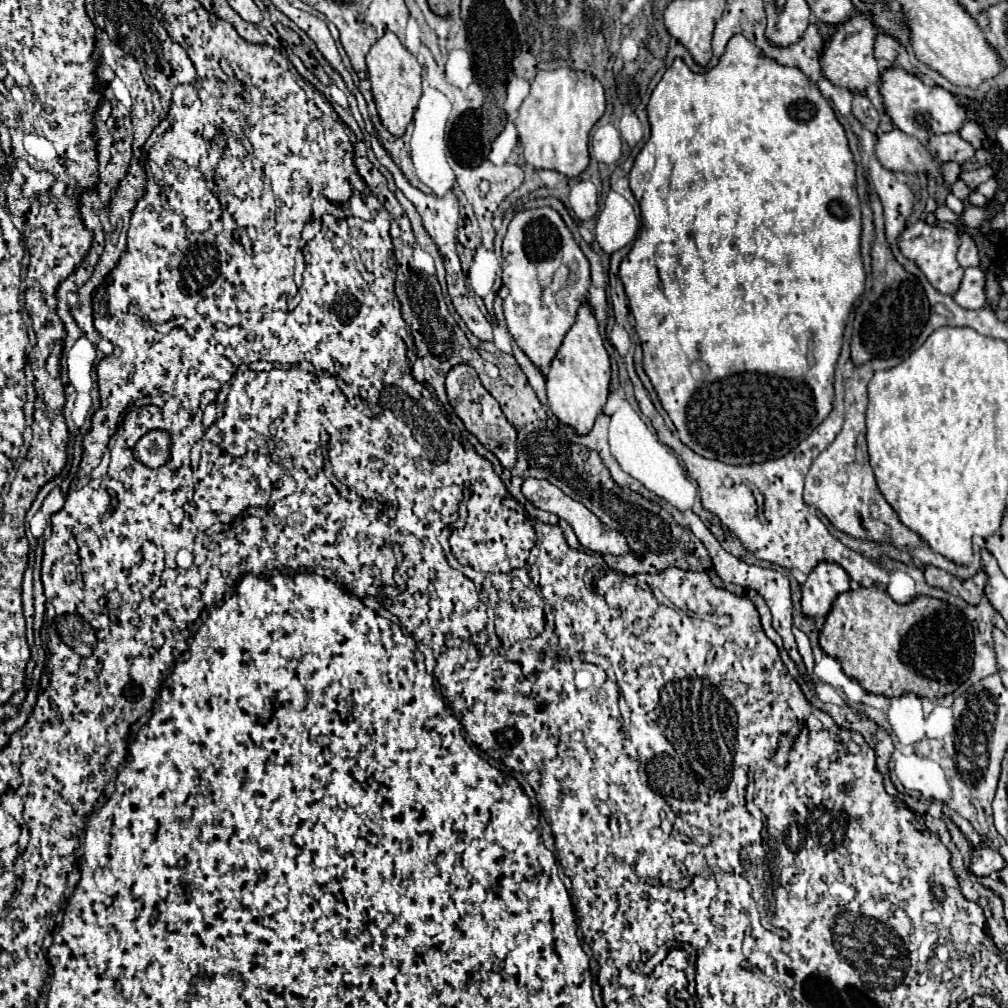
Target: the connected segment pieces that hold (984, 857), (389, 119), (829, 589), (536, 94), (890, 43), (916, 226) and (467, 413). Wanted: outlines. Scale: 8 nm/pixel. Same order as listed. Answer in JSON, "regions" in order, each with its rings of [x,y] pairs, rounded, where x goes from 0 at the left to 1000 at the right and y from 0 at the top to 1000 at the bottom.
{"regions":[[[[970,839],[966,841],[964,847],[964,857],[962,863],[966,869],[982,869],[984,865],[990,865],[998,859],[996,851],[990,847],[990,843],[982,841],[982,839]]],[[[383,32],[367,48],[363,63],[365,63],[365,79],[369,81],[371,101],[381,127],[391,135],[399,135],[403,131],[403,125],[409,121],[409,113],[419,95],[419,65],[415,58],[389,32]]],[[[813,558],[796,579],[796,607],[806,613],[817,613],[831,589],[843,583],[843,573],[833,560]]],[[[567,67],[536,69],[528,79],[526,93],[518,101],[510,119],[516,141],[520,145],[522,161],[528,163],[532,169],[544,167],[560,175],[575,175],[585,161],[585,129],[599,113],[599,107],[599,87],[587,73]]],[[[871,34],[869,36],[869,46],[867,46],[867,56],[869,60],[875,60],[875,62],[887,62],[889,56],[891,56],[891,50],[893,50],[893,44],[881,36],[881,34]]],[[[911,218],[907,222],[903,222],[895,234],[893,234],[893,248],[899,256],[903,256],[921,276],[921,280],[935,292],[948,292],[948,288],[952,286],[954,274],[956,274],[956,266],[950,262],[948,258],[948,248],[952,244],[952,236],[950,232],[931,226],[931,224],[921,224],[919,220]]],[[[452,361],[442,373],[442,389],[450,409],[458,415],[460,423],[480,440],[482,446],[494,452],[500,464],[508,466],[512,462],[512,425],[498,411],[494,397],[478,383],[472,367],[464,361]]]]}

